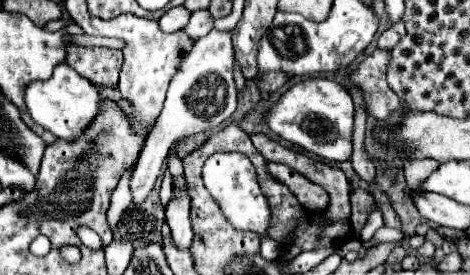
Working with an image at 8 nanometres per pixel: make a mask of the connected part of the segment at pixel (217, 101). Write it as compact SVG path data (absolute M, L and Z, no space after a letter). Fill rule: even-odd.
M213 29L199 41L195 41L193 49L185 59L181 61L179 71L171 79L165 107L149 133L145 147L137 161L137 175L133 175L133 201L143 201L167 159L167 153L173 143L183 139L185 135L195 135L201 131L209 131L219 127L225 119L229 119L235 111L235 83L233 83L233 45L231 45L231 33L221 33Z

